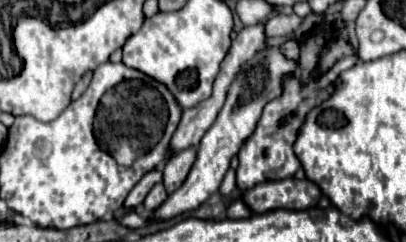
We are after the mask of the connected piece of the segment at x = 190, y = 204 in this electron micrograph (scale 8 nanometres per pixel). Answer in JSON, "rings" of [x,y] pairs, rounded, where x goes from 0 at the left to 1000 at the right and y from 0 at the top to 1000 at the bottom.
{"rings":[[[690,186],[685,194],[650,194],[640,202],[621,252],[606,252],[591,285],[591,302],[576,318],[562,384],[557,384],[557,417],[532,483],[532,500],[522,508],[522,525],[512,533],[512,550],[502,558],[493,607],[488,607],[488,649],[458,731],[458,748],[448,756],[443,781],[433,781],[379,880],[379,905],[424,905],[443,880],[458,872],[478,872],[488,864],[527,789],[537,789],[562,690],[567,690],[567,657],[591,624],[591,607],[601,599],[601,583],[626,550],[631,508],[640,492],[640,467],[650,450],[650,434],[670,409],[680,409],[695,384],[695,318],[709,302],[724,302],[734,285],[729,252],[709,252],[709,236],[700,236]]]}

